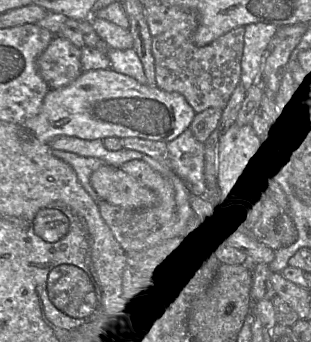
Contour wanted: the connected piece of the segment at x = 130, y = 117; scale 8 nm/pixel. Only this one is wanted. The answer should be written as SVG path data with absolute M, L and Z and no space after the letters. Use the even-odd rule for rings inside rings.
M108 68L83 71L69 85L50 89L40 112L19 126L31 131L26 134L32 134L48 145L61 136L84 140L138 137L170 142L189 128L196 114L183 95L140 84L132 77Z

